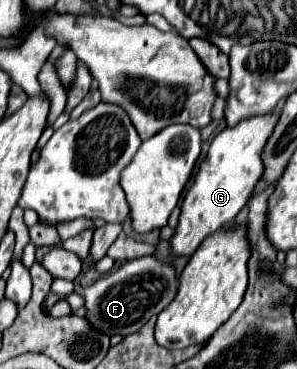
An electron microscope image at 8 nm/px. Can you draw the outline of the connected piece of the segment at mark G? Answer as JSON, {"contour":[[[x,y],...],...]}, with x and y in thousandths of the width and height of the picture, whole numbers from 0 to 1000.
{"contour":[[[875,309],[795,336],[788,347],[754,347],[714,379],[694,428],[667,450],[653,499],[613,542],[606,596],[572,645],[572,683],[586,694],[646,694],[694,640],[721,634],[747,612],[768,612],[788,596],[788,585],[815,569],[815,558],[835,547],[855,499],[882,477],[889,450],[875,417],[902,369],[916,363],[929,325],[936,309]]]}

